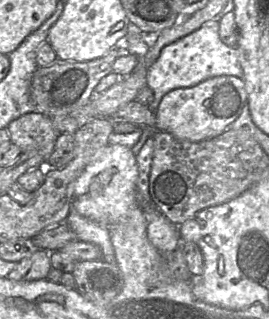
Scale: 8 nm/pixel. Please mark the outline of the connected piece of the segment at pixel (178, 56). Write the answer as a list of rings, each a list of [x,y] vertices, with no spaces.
[[[214,19],[163,47],[147,71],[146,85],[154,93],[152,103],[147,106],[155,112],[161,98],[167,92],[181,87],[191,87],[210,77],[221,75],[233,75],[243,79],[243,70],[238,61],[236,47],[227,46],[220,40],[219,21]]]

